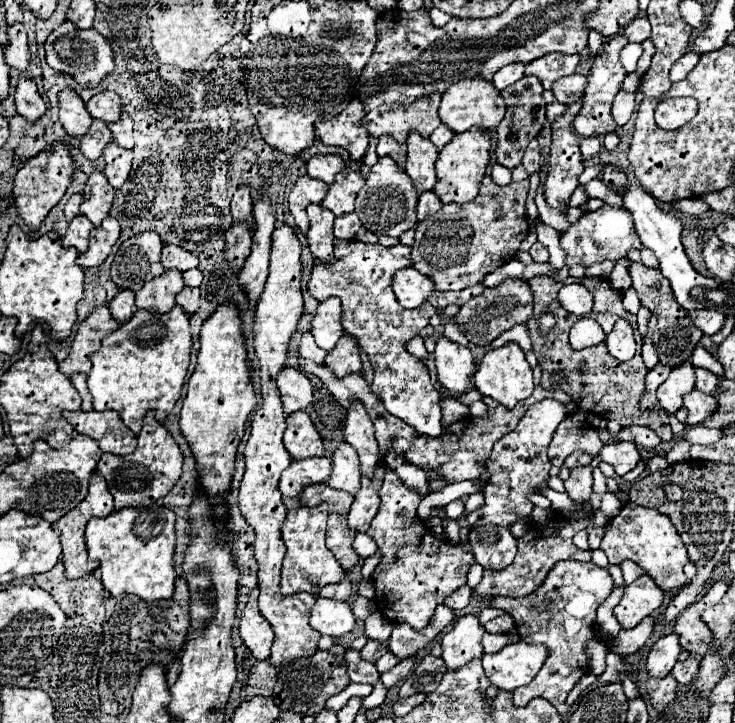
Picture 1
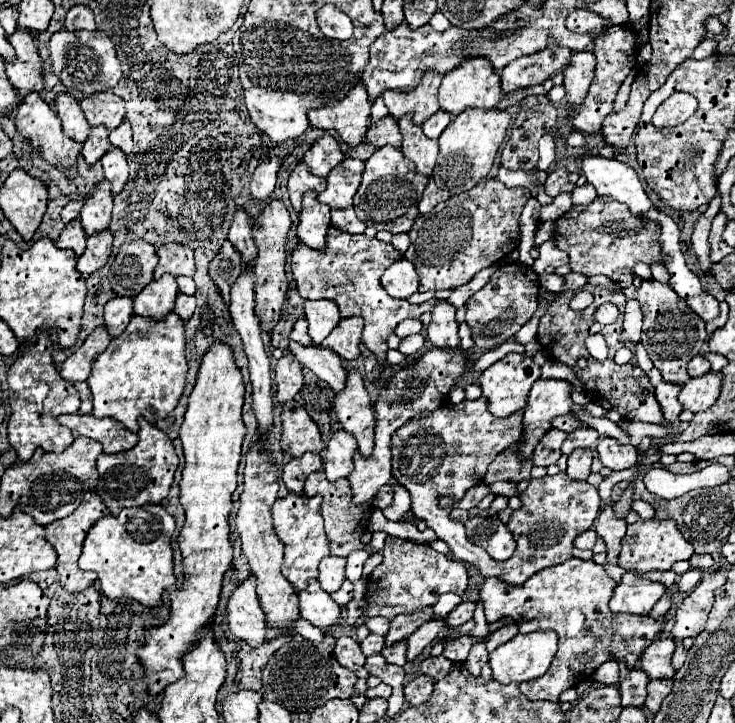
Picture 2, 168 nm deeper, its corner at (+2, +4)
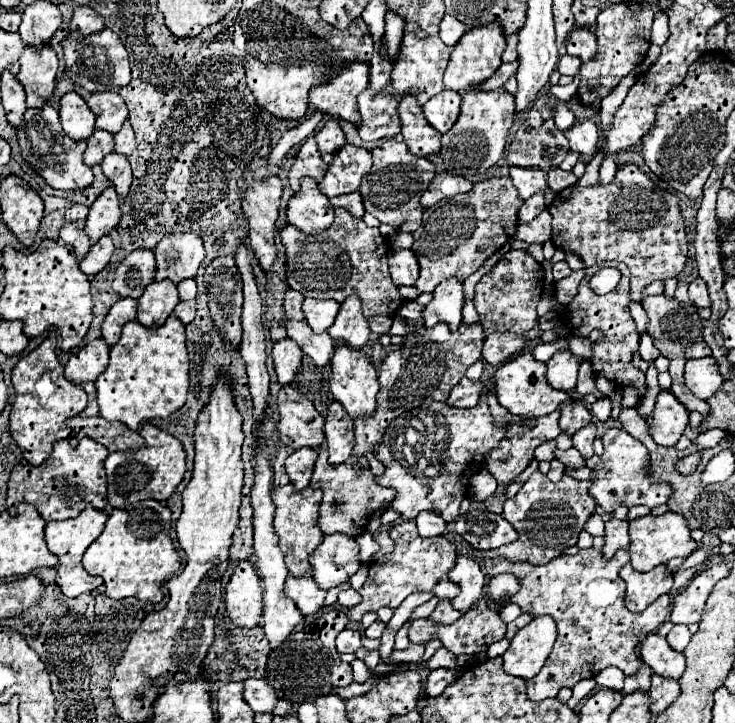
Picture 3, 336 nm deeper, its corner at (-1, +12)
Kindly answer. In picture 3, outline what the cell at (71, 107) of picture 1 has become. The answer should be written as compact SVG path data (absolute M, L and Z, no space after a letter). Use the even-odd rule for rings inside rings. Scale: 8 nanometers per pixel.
M67 92L59 102L61 126L73 140L87 140L95 130L95 116L77 92Z

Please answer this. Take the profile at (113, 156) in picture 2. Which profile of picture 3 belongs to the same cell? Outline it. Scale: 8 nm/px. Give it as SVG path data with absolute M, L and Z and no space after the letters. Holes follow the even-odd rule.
M111 152L111 154L107 154L103 158L101 168L103 168L103 174L107 176L107 180L115 186L117 194L125 196L125 192L129 192L129 186L131 186L131 166L129 166L129 160L123 154Z

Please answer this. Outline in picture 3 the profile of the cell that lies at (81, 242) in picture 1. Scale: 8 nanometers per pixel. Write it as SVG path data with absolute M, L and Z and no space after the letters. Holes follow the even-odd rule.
M83 220L65 222L65 226L61 228L59 238L75 250L75 254L77 254L77 258L79 258L79 260L81 260L81 258L89 252L89 248L91 248L89 236L87 236L87 234L85 234L85 230L83 230Z

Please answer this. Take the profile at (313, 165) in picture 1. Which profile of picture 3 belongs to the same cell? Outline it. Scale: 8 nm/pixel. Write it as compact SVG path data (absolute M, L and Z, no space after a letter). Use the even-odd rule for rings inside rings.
M327 120L325 126L315 134L319 154L325 160L325 164L331 164L335 158L335 152L345 144L345 136L337 124L337 120Z

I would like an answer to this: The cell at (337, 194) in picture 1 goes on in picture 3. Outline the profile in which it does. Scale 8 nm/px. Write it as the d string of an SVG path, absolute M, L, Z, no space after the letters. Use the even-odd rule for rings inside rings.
M345 144L335 152L335 160L329 164L325 178L319 182L319 190L329 198L355 192L369 168L371 152L353 144Z

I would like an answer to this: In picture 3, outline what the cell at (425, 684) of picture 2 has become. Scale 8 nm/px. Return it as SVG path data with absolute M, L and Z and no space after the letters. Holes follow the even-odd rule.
M437 668L437 670L431 670L429 676L427 676L427 682L425 682L425 694L429 696L439 696L455 678L457 678L459 672L453 672L453 670L445 670L445 668Z

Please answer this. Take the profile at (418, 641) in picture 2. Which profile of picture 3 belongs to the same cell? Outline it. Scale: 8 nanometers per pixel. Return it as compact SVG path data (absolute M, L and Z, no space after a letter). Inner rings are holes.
M441 600L439 606L435 608L435 612L429 616L429 620L435 624L453 624L455 620L459 620L459 616L461 616L461 612L457 612L451 606L451 600Z

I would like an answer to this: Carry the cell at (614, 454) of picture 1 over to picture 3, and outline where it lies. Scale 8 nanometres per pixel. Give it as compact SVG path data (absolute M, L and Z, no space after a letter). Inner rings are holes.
M607 428L603 432L603 446L605 452L601 456L601 464L595 468L597 478L591 484L591 494L597 500L597 504L605 512L613 512L617 506L661 506L669 500L671 496L671 486L665 482L651 482L647 476L647 466L649 466L649 454L647 448L635 440L629 432L623 428Z

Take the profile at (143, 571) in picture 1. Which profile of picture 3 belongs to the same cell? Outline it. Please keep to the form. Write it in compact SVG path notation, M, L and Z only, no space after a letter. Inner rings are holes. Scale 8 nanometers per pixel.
M141 500L123 510L113 510L103 534L85 550L83 566L89 574L103 578L109 598L135 596L139 600L161 602L163 582L177 574L181 558L169 536L171 510L157 500Z

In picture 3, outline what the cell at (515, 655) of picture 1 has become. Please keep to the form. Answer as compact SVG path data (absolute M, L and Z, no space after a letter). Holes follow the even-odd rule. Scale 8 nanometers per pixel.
M551 616L533 618L521 628L503 654L503 670L511 676L533 678L543 668L557 638L555 620Z

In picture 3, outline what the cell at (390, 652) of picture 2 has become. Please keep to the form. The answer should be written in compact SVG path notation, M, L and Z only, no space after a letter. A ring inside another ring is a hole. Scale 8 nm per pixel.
M407 622L399 632L397 632L397 636L395 636L395 650L405 650L405 648L409 648L411 646L411 642L409 642L409 628L411 628L411 624Z

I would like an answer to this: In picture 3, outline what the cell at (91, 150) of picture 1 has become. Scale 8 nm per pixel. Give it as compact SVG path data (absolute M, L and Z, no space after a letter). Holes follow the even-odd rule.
M95 130L89 138L87 138L87 150L85 150L85 164L93 166L99 164L103 160L103 156L107 156L109 152L113 152L113 134L105 132L105 130Z

